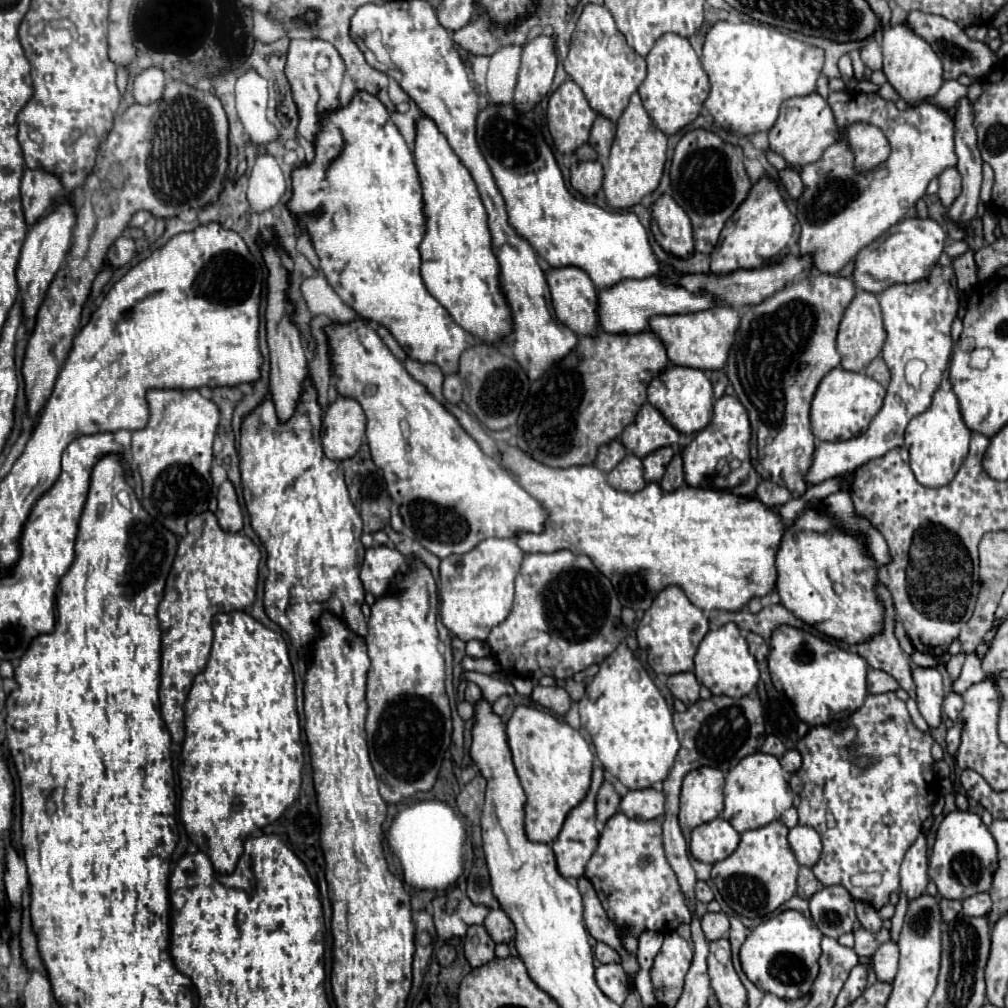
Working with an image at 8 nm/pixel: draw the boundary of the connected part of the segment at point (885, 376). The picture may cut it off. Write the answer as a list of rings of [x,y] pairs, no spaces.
[[[875,357],[869,365],[867,365],[867,369],[865,369],[865,373],[869,375],[869,377],[873,377],[875,381],[879,381],[883,387],[887,387],[889,385],[889,369],[887,369],[887,365],[885,365],[885,361],[881,359],[881,357]]]

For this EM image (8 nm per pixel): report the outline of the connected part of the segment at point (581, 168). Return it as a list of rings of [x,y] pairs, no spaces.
[[[585,161],[585,163],[577,163],[571,167],[571,187],[585,195],[591,197],[601,189],[601,181],[603,181],[603,165],[599,161]]]

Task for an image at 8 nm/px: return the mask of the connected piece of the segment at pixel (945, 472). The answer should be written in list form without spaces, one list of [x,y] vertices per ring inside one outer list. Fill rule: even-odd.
[[[937,389],[933,395],[931,407],[925,413],[913,417],[905,431],[905,445],[909,449],[911,469],[917,477],[917,481],[925,487],[947,485],[959,471],[959,467],[969,451],[969,439],[971,439],[971,431],[963,423],[963,417],[959,411],[959,401],[957,401],[955,393]]]

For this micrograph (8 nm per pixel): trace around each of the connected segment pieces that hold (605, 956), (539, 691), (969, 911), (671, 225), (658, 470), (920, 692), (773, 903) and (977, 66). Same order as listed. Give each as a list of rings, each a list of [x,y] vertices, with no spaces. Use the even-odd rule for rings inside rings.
[[[597,943],[597,947],[595,947],[595,959],[599,963],[619,963],[619,953],[613,951],[605,943]]]
[[[537,685],[533,689],[533,693],[531,693],[531,699],[535,703],[539,703],[539,705],[543,705],[543,707],[555,711],[555,713],[559,713],[559,715],[567,715],[569,709],[571,709],[571,705],[573,705],[571,699],[569,699],[569,695],[567,695],[567,691],[563,687],[557,687],[557,685],[553,685],[553,687]]]
[[[977,893],[963,901],[963,913],[969,917],[983,917],[991,909],[991,897],[987,893]]]
[[[661,195],[655,203],[653,203],[653,217],[659,223],[661,233],[665,235],[663,239],[663,249],[675,257],[691,257],[693,255],[693,227],[689,217],[685,215],[685,211],[677,205],[677,201],[671,195]]]
[[[663,447],[663,449],[657,449],[653,453],[649,453],[647,457],[643,457],[643,467],[645,467],[645,481],[651,483],[659,483],[663,473],[665,473],[665,467],[669,465],[673,457],[673,449],[671,447]]]
[[[919,667],[913,669],[913,681],[917,687],[917,705],[929,727],[939,727],[941,723],[941,703],[943,703],[943,677],[937,667]]]
[[[781,821],[745,831],[735,853],[713,865],[711,879],[715,881],[725,903],[739,915],[749,919],[767,917],[797,893],[799,863],[789,847],[787,833],[789,829]]]
[[[911,11],[907,15],[905,23],[909,23],[909,27],[933,47],[933,51],[937,53],[937,57],[943,63],[945,79],[957,79],[963,73],[969,75],[969,77],[983,77],[993,69],[993,65],[997,61],[997,55],[987,47],[987,43],[969,39],[965,35],[965,31],[957,23],[953,23],[953,21],[949,21],[949,19],[941,17],[941,15],[931,15],[931,13],[923,13],[923,11]]]

